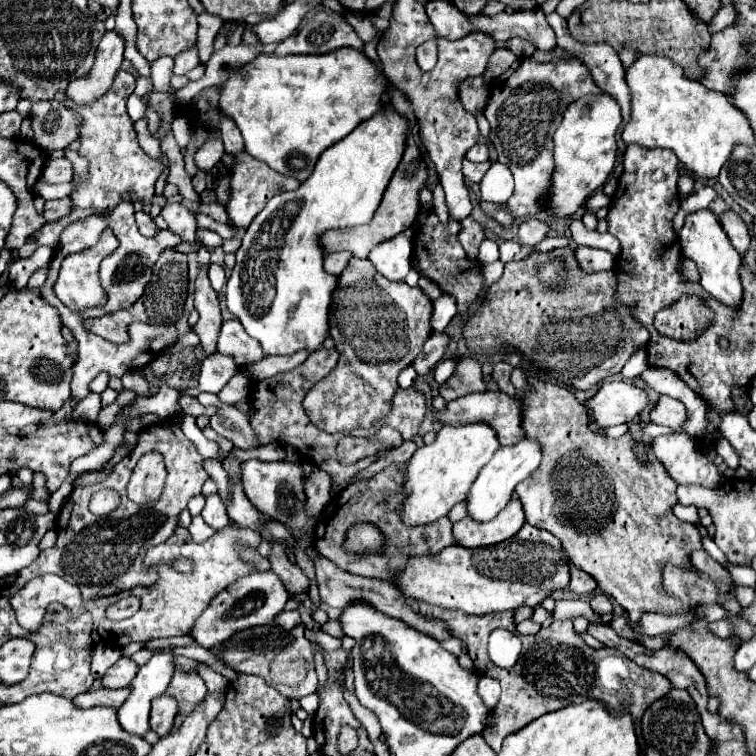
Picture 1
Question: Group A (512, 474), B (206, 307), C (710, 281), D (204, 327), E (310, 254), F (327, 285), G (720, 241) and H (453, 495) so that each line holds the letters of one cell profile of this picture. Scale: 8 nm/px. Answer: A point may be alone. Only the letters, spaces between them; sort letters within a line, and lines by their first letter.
A
B D
C G
E F
H

